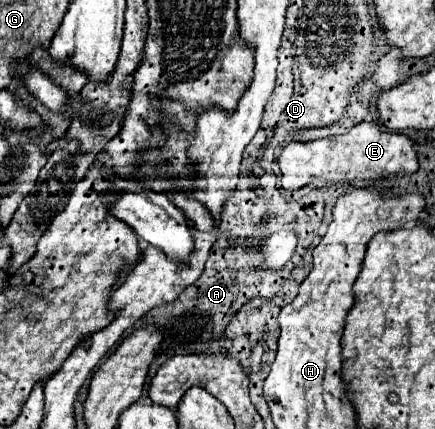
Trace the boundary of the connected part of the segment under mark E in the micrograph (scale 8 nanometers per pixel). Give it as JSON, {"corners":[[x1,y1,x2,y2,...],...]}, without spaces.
{"corners":[[359,122,349,132,333,136,331,140,311,140,311,142,291,142,283,148,279,156,281,184,287,190,297,190,315,180,331,184,377,184,381,176,397,172,415,172,417,170,417,152,415,142,401,132,381,130,375,122]]}

